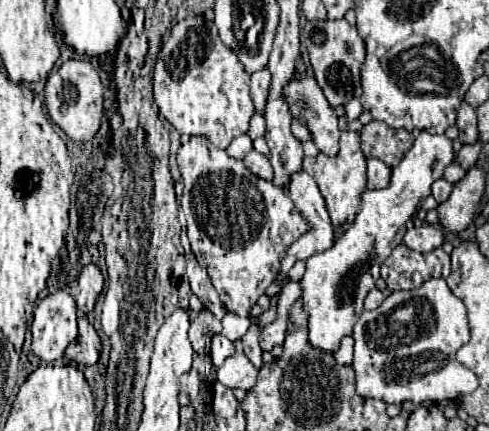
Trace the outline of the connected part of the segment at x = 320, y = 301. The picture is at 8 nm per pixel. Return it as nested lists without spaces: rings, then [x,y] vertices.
[[[426,129],[420,131],[416,137],[412,149],[406,153],[406,157],[400,161],[398,167],[394,167],[390,185],[380,191],[364,191],[362,195],[362,207],[360,213],[356,215],[352,227],[324,253],[312,255],[306,261],[306,275],[302,279],[302,293],[304,293],[304,307],[310,315],[310,343],[314,347],[320,347],[324,351],[334,353],[338,349],[338,343],[342,335],[350,335],[354,323],[358,321],[358,315],[362,315],[362,301],[370,289],[374,289],[376,279],[380,277],[380,265],[384,259],[390,255],[390,251],[402,243],[402,235],[412,227],[412,215],[416,213],[420,201],[430,195],[430,185],[442,177],[444,169],[454,161],[454,151],[452,151],[452,141],[446,135],[432,135]]]

